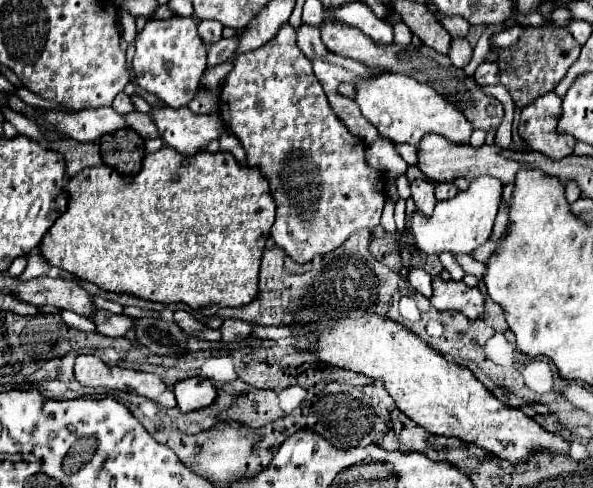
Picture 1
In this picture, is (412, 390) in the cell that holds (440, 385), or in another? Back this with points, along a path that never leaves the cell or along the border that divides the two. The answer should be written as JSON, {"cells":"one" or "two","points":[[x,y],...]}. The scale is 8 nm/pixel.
{"cells":"one","points":[[426,391]]}

